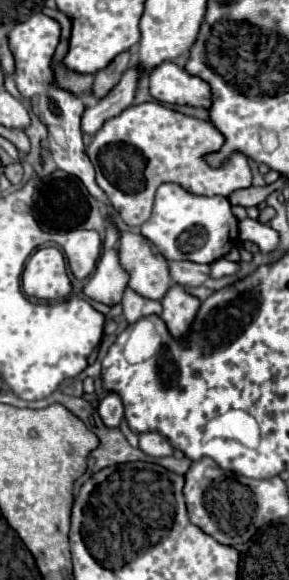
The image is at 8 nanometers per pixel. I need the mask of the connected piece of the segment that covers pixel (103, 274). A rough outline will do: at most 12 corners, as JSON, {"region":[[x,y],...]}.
{"region":[[119,250],[103,252],[83,286],[87,298],[115,306],[129,274]]}

